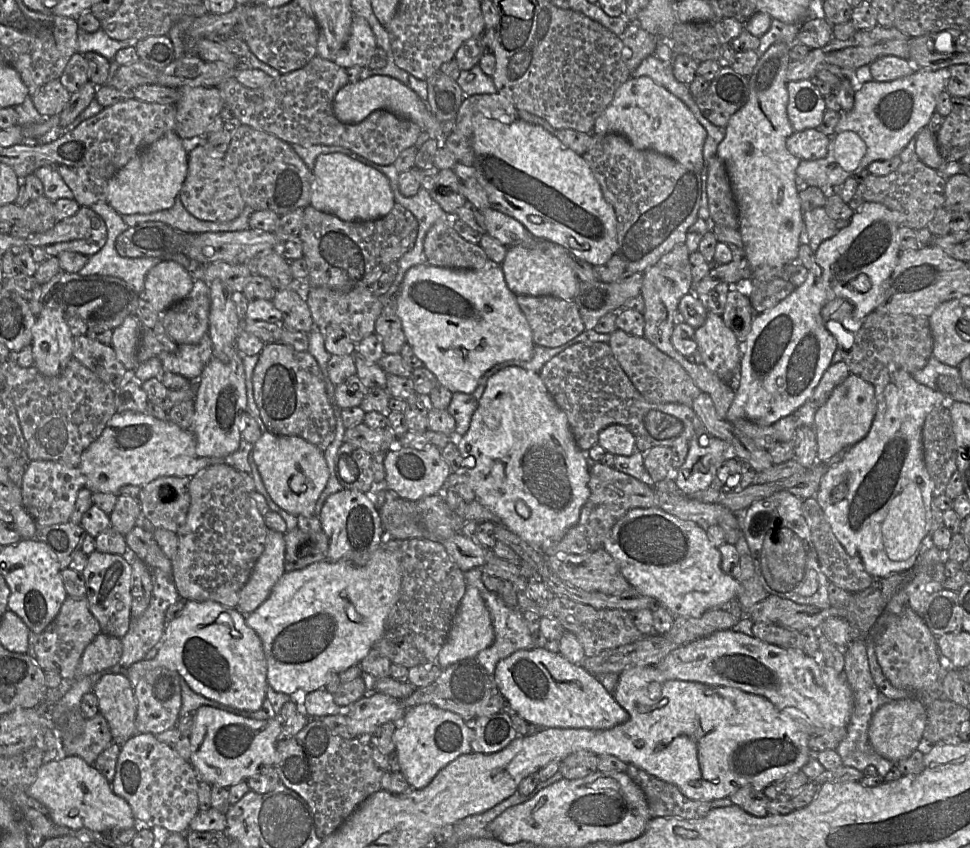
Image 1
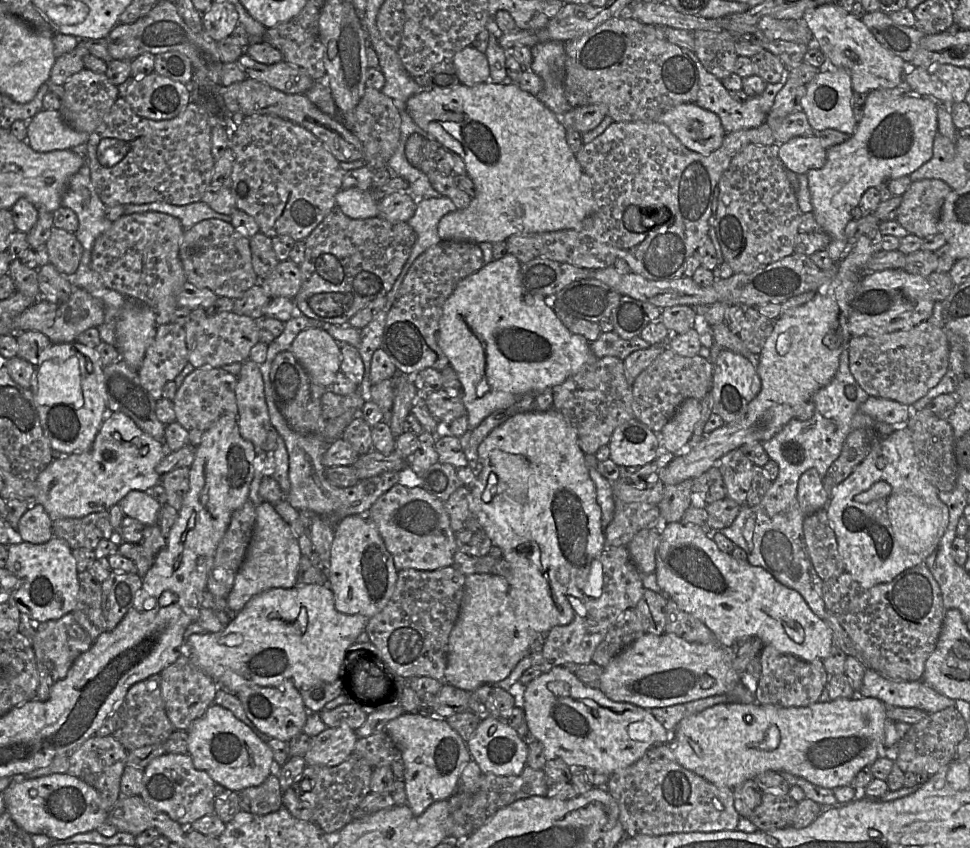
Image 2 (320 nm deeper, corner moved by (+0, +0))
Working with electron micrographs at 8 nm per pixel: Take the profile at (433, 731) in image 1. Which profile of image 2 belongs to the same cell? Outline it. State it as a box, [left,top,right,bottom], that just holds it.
[384,713,472,816]

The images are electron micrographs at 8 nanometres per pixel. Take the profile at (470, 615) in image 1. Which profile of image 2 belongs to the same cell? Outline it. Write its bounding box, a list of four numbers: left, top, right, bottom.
[444,408,605,692]

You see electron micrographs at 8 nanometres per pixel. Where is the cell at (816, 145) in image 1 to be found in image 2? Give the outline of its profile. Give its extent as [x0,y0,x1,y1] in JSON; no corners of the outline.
[777,136,827,175]

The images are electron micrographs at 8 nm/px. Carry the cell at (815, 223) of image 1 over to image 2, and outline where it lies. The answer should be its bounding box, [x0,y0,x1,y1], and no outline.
[806,83,938,263]

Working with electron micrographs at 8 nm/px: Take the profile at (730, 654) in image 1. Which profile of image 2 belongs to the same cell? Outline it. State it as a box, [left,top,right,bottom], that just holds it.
[600,633,741,709]

